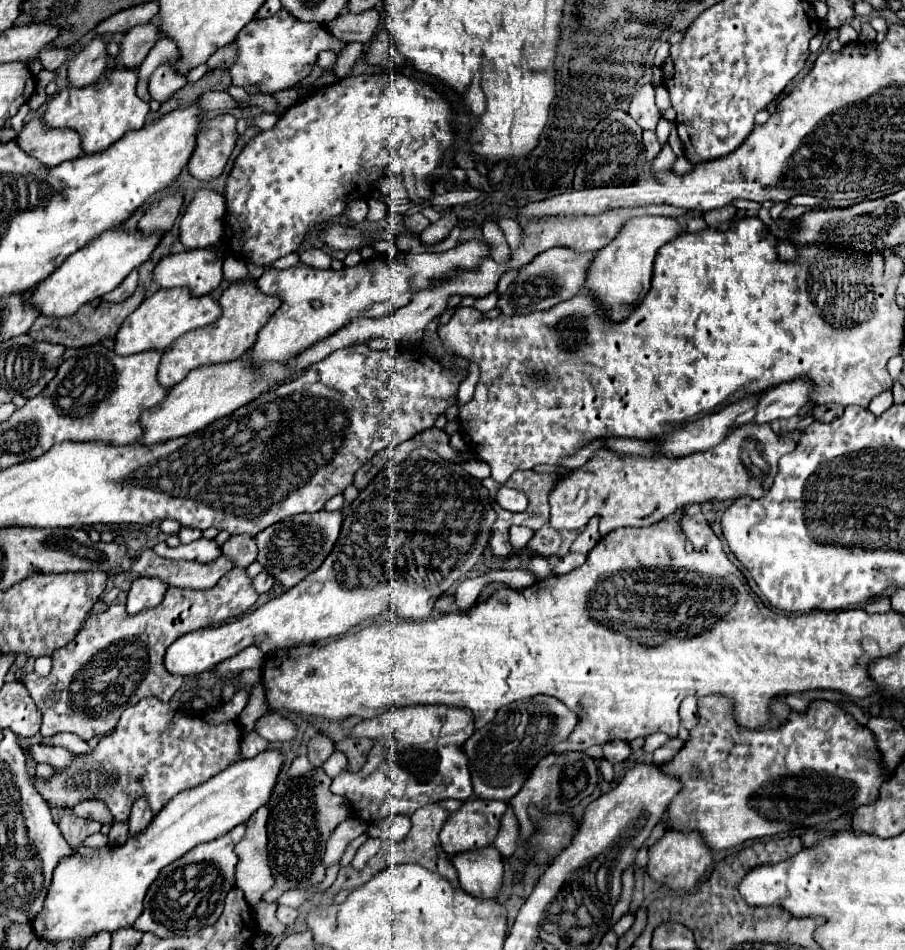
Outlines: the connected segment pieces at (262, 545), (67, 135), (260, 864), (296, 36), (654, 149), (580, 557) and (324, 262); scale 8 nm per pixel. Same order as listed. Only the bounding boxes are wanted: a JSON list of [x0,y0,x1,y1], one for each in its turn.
[[256,510,344,590],[16,118,82,168],[236,806,272,906],[228,8,344,94],[644,130,660,162],[554,552,586,574],[302,250,330,268]]

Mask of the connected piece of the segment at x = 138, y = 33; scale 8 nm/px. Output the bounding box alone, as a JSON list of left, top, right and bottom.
[114,20,160,68]

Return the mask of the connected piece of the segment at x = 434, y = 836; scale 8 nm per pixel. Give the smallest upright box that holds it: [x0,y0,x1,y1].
[330,802,460,894]

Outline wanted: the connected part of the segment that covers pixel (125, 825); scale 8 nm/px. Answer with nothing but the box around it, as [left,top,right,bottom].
[108,821,129,846]

